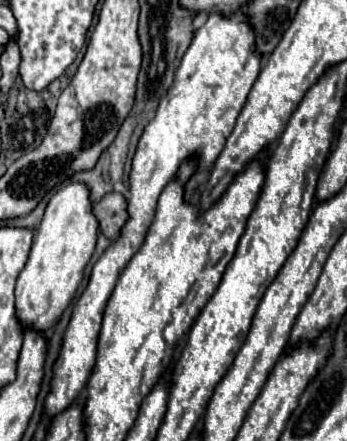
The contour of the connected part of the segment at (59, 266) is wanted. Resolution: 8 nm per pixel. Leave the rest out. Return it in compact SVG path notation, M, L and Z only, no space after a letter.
M86 183L64 185L48 201L44 219L34 233L30 257L16 283L16 311L24 327L46 331L70 305L98 239L98 219L92 209Z

